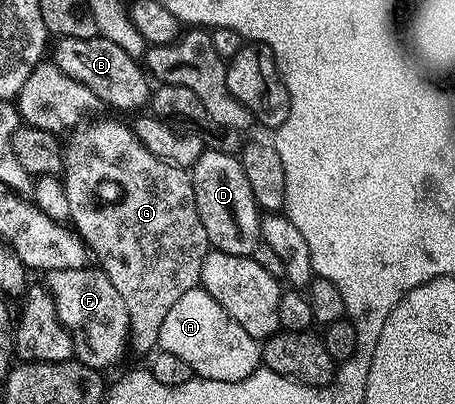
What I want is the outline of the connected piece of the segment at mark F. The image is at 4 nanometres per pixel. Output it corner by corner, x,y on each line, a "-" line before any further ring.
75,266
68,270
56,268
47,271
44,287
50,293
60,322
70,333
76,334
74,356
77,360
89,368
107,370
106,368
112,367
121,356
122,347
124,349
127,347
130,335
130,309
124,302
124,298
120,298
120,290
116,290
116,286
112,286
112,282
101,268
97,266
82,267
86,266

